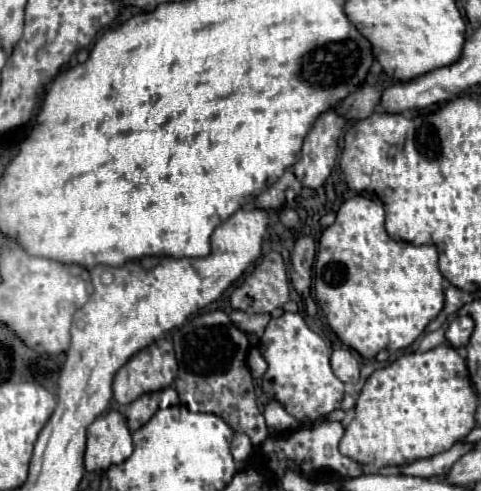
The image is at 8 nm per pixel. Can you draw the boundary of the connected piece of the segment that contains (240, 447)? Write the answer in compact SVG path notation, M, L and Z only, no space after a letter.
M236 432L234 434L234 440L232 440L232 456L234 456L236 462L244 462L250 456L252 448L254 446L252 446L252 442L250 442L250 438L246 434L242 434L242 432Z

